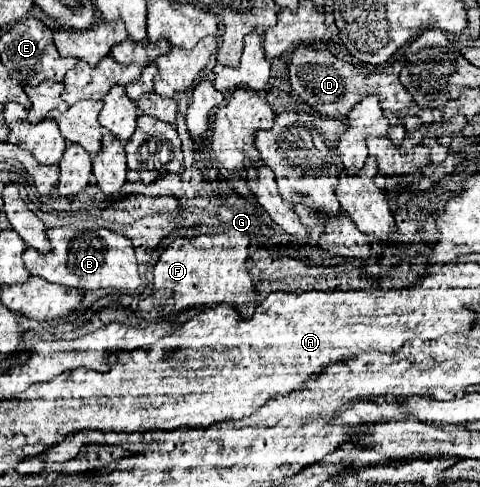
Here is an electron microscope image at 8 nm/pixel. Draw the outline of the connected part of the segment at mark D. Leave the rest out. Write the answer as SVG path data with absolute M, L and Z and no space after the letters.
M296 47L290 53L288 63L288 79L292 83L294 93L312 107L316 113L324 113L330 117L346 117L346 111L364 99L366 95L384 97L384 109L390 109L396 117L416 115L420 107L414 103L412 95L398 79L398 71L402 69L400 55L392 57L390 63L382 63L380 67L370 67L368 63L352 63L346 57L338 57L330 49L314 49L314 47Z

